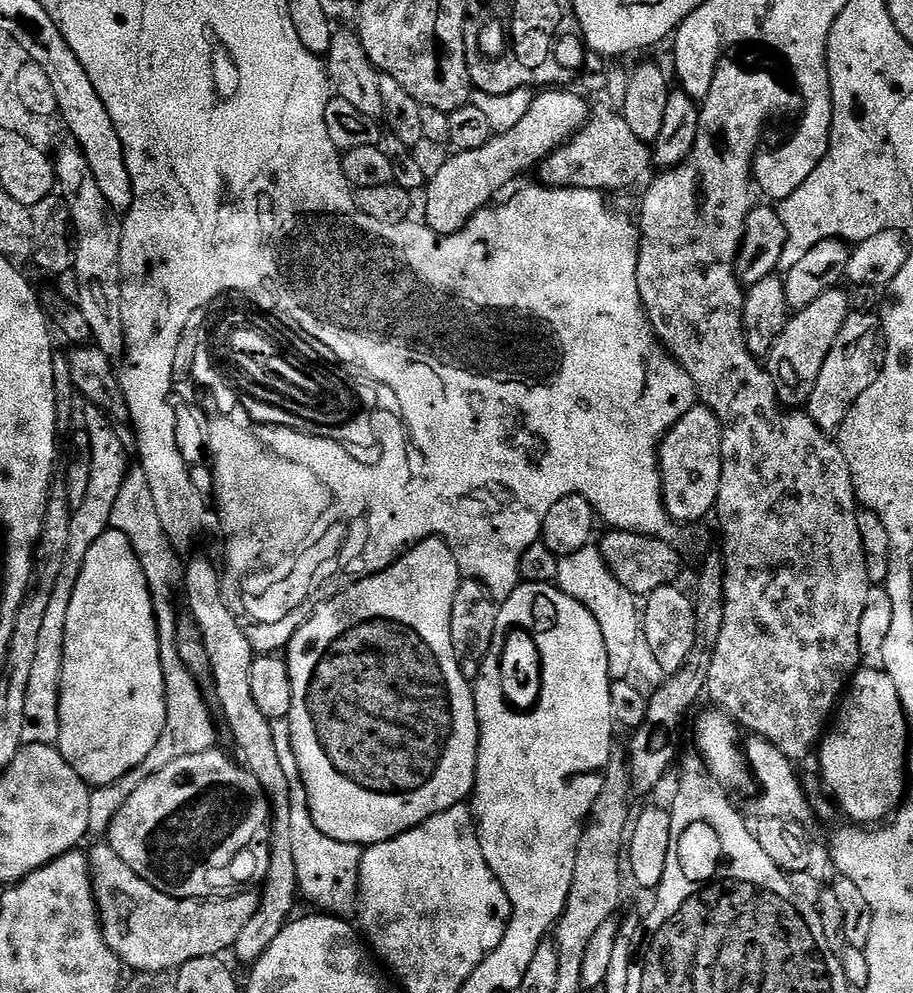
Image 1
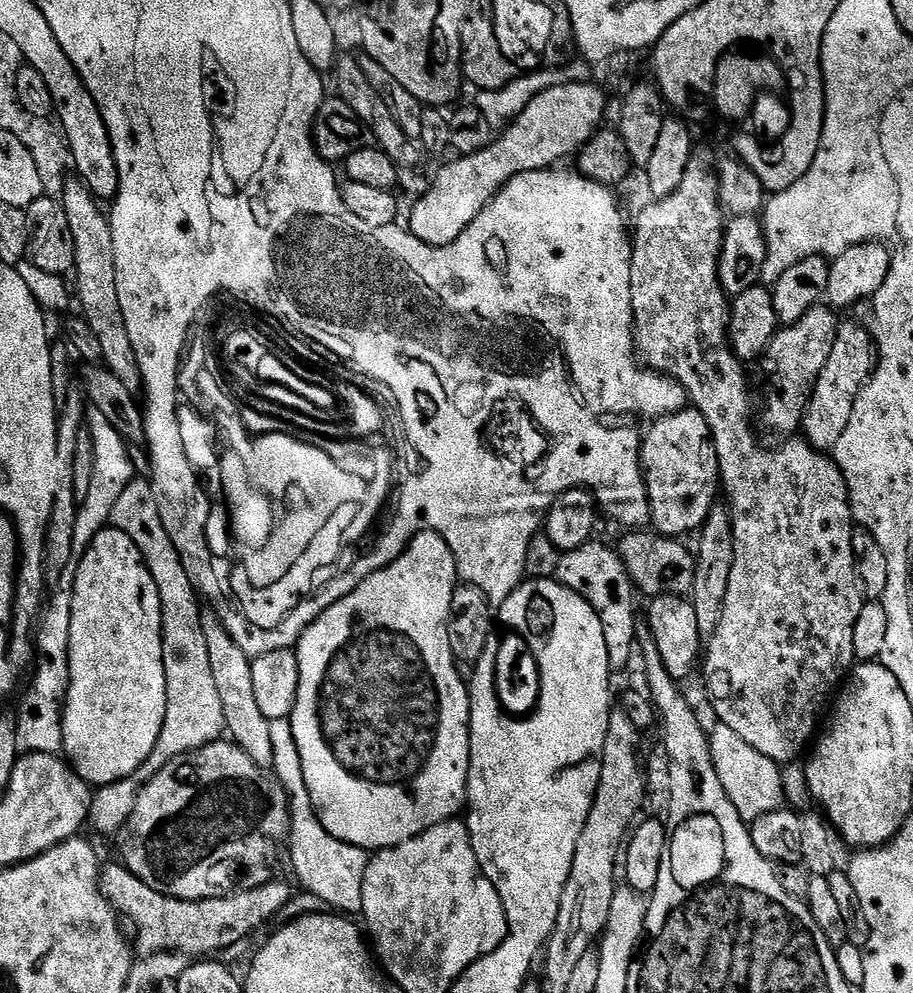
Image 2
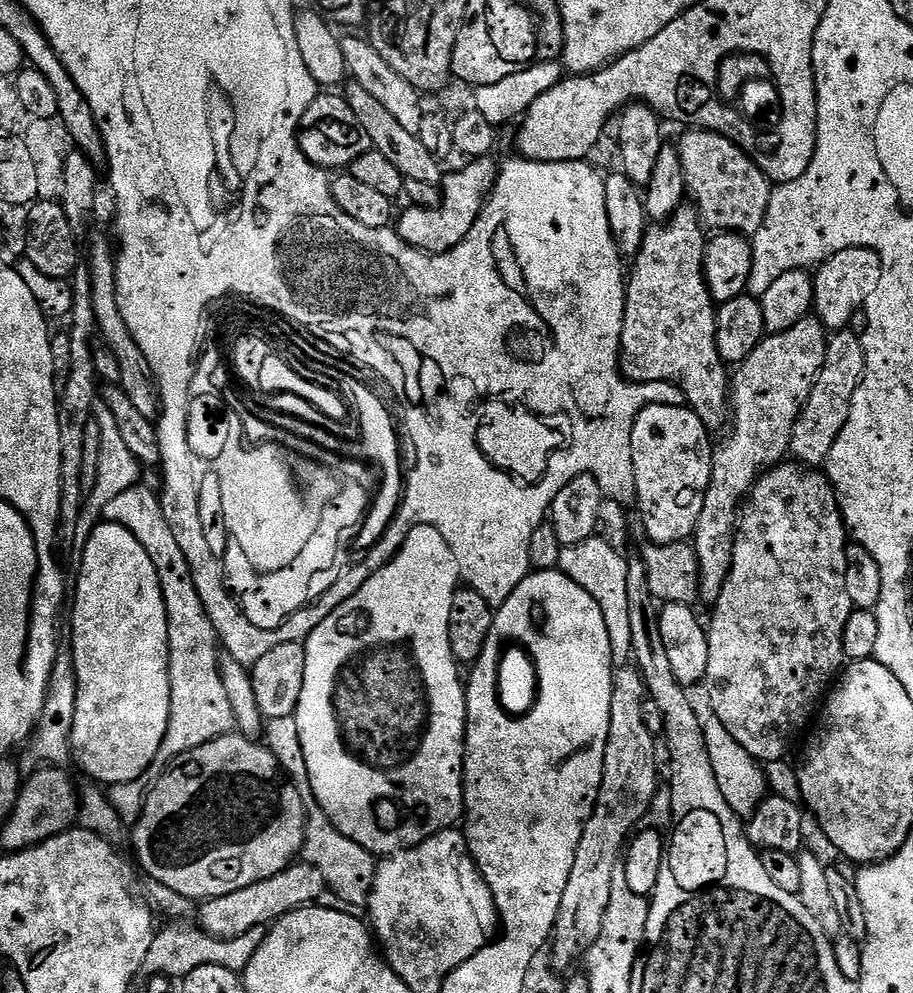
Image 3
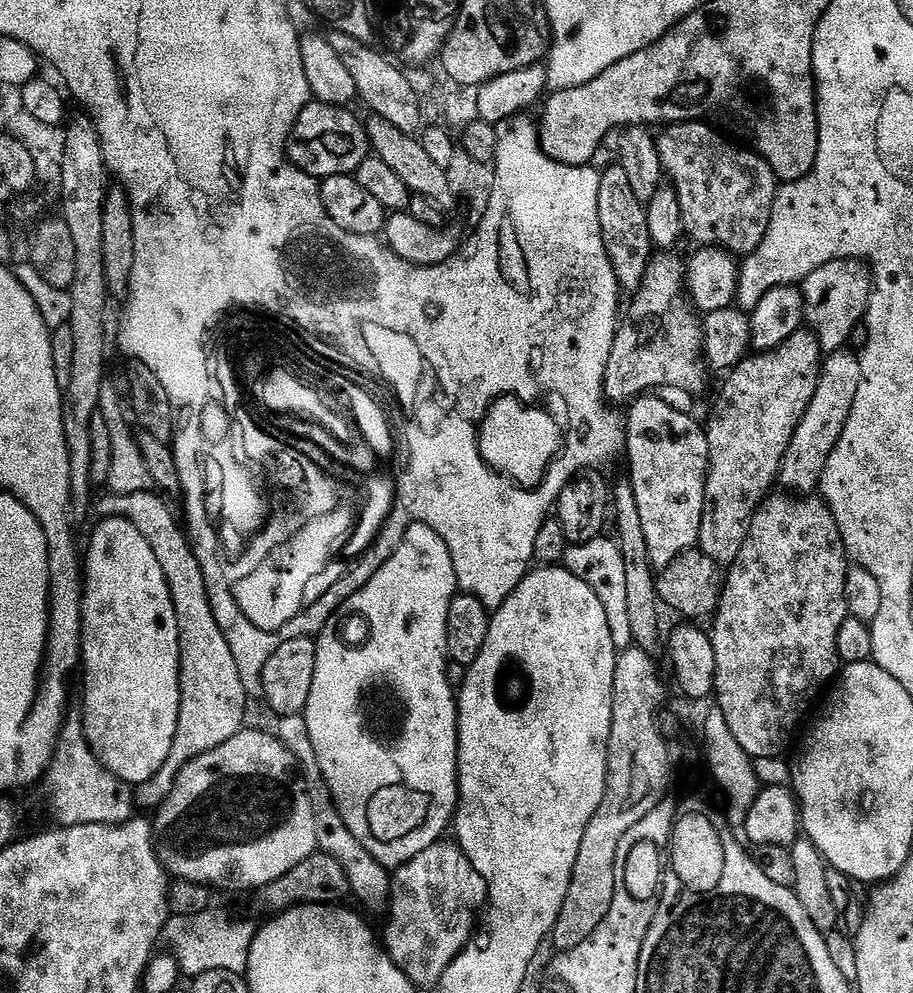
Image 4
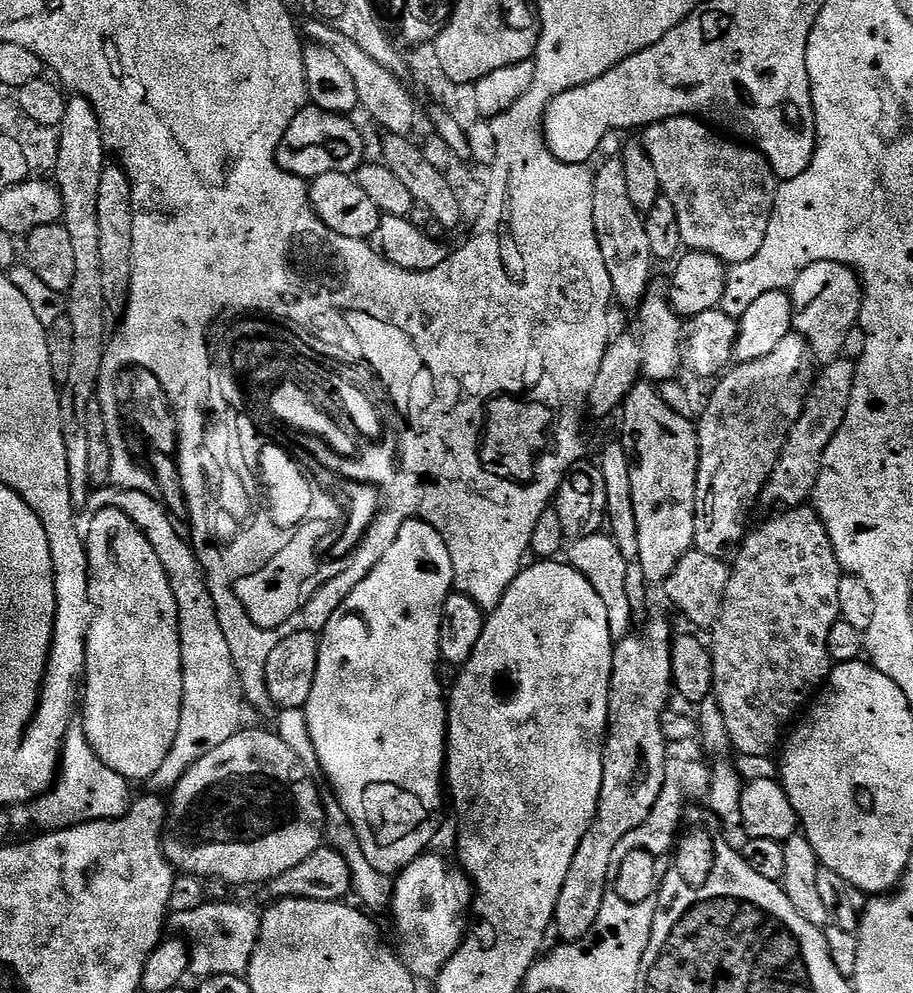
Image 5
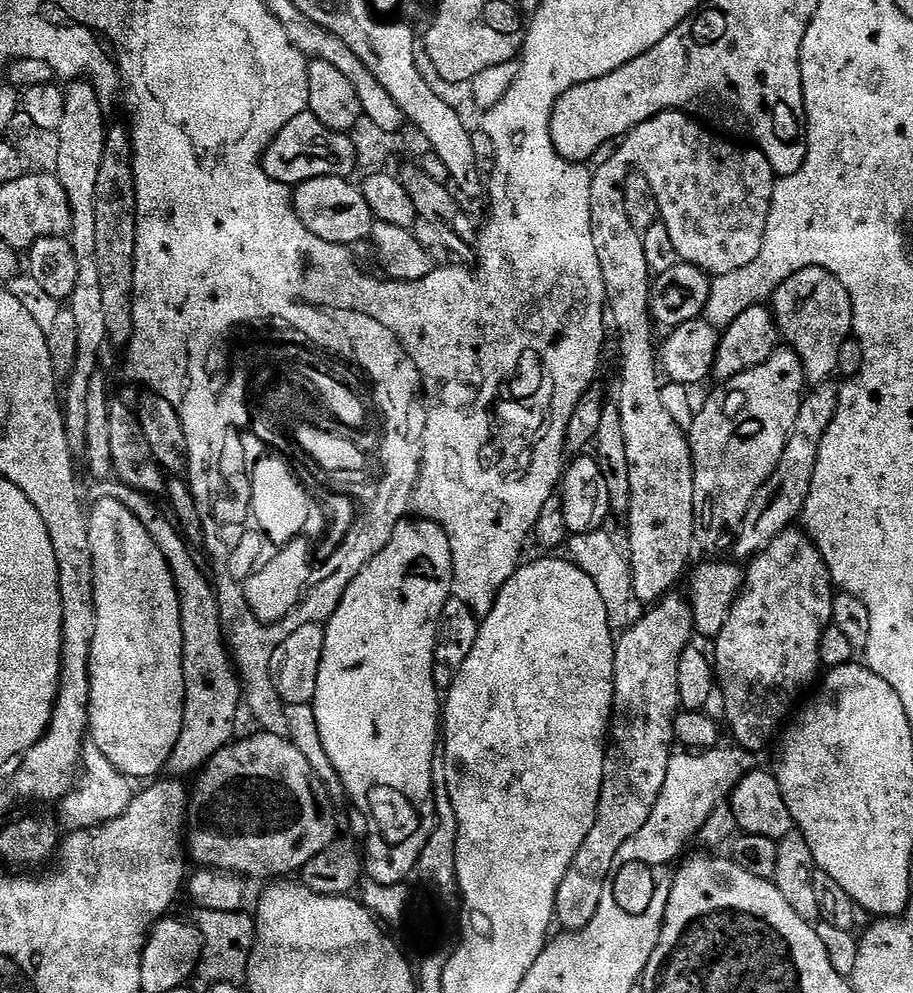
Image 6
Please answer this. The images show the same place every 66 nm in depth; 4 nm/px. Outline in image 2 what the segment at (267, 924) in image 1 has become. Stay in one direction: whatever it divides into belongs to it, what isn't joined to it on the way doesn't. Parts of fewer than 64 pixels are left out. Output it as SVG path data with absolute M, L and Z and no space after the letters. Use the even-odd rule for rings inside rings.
M205 611L202 615L202 632L206 634L206 646L210 653L210 674L214 674L214 682L218 686L218 694L222 697L222 714L224 727L231 743L237 744L260 768L268 770L274 762L274 742L270 742L270 726L272 721L262 714L254 695L252 660L242 649L234 644L234 638L226 630L215 611Z

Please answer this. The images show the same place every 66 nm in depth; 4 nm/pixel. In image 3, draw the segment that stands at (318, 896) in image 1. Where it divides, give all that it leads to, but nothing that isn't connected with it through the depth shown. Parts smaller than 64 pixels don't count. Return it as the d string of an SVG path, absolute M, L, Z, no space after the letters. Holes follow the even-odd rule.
M295 715L267 721L267 736L267 747L271 748L272 753L276 755L276 761L280 764L285 776L300 791L304 807L303 859L319 870L325 885L341 900L341 902L339 901L341 905L352 910L363 909L372 893L372 883L376 877L378 863L377 857L373 853L367 852L362 846L358 846L358 842L342 835L332 825L330 818L322 810L322 806L314 798L310 786L310 774L306 770L306 754L302 754L302 742L298 738L298 722Z

